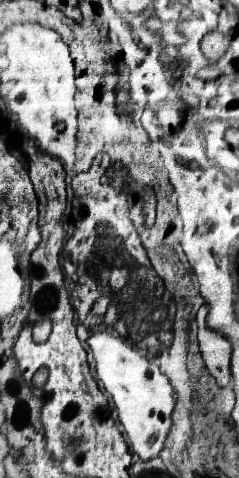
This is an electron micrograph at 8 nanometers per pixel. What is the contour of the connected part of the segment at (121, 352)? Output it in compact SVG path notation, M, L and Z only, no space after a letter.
M94 329L86 343L94 353L98 381L112 395L118 419L130 439L132 449L138 453L142 461L156 457L164 447L164 439L170 431L166 429L166 425L174 409L172 385L160 371L160 365L156 363L158 355L152 357L148 355L148 351L142 351L136 345L132 345L130 349L126 343L122 343L120 337L114 337L100 329Z

